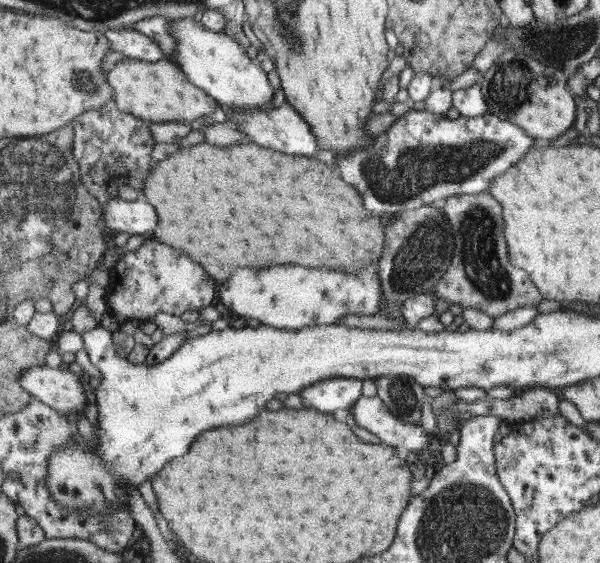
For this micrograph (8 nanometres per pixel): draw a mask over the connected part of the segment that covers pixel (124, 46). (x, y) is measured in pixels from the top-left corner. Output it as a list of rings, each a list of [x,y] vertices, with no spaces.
[[[136,29],[107,30],[104,35],[111,40],[112,50],[124,57],[149,63],[167,58],[155,40]]]

